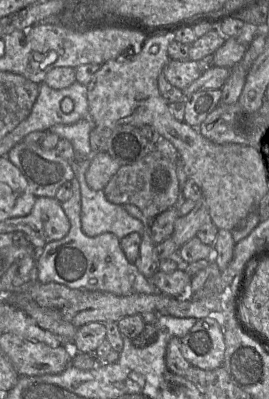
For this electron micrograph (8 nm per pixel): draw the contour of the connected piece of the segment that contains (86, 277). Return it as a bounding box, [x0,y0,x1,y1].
[37,177,157,295]

